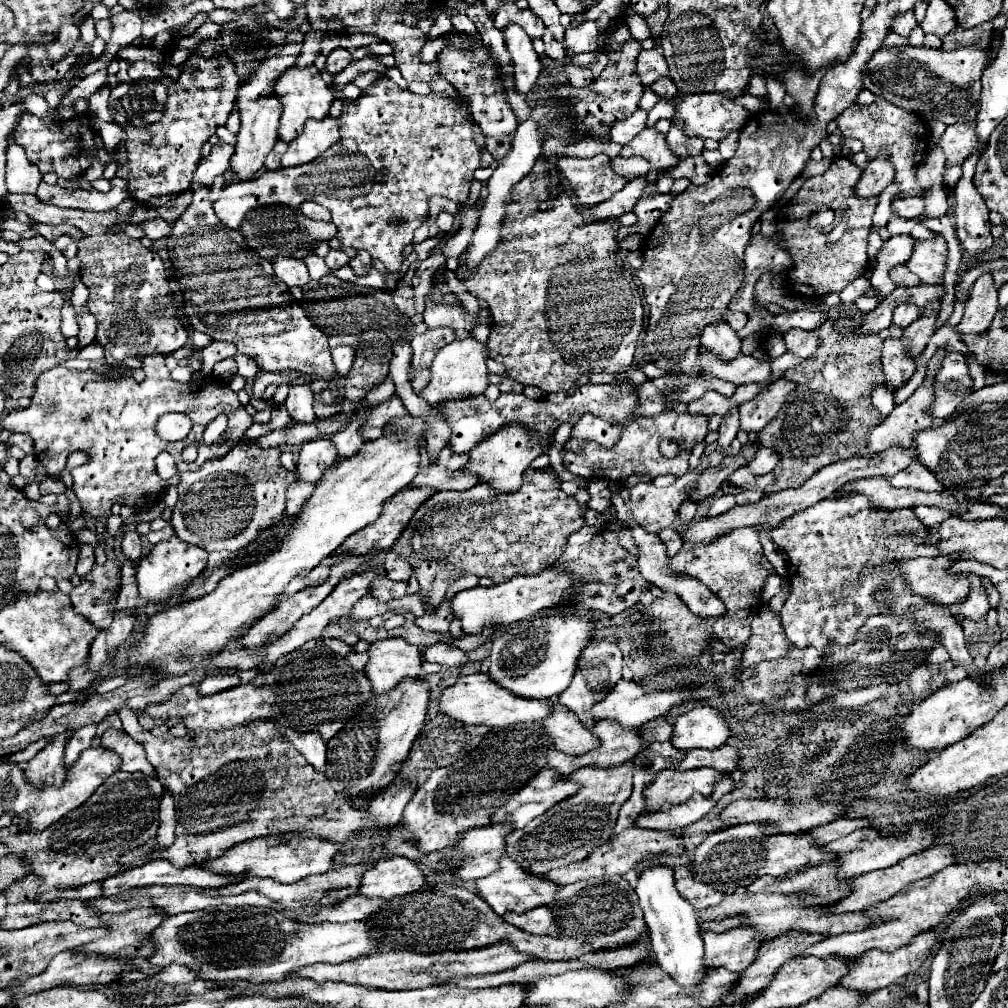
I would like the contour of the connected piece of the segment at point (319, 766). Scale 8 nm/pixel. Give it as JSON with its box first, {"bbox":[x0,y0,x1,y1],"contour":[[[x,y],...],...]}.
{"bbox":[280,727,326,771],"contour":[[[280,727],[280,731],[284,731],[284,737],[296,745],[296,749],[304,755],[304,759],[316,771],[324,771],[324,767],[326,767],[326,741],[318,733],[298,733],[298,731],[286,729],[286,727]]]}

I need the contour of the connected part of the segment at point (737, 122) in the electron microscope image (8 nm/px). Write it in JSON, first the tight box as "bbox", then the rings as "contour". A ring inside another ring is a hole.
{"bbox":[676,93,746,139],"contour":[[[722,93],[680,95],[676,123],[684,123],[684,129],[692,137],[724,139],[730,131],[742,129],[746,121],[746,109],[726,99]]]}

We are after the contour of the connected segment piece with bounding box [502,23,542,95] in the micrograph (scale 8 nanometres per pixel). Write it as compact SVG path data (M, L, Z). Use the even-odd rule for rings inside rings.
M514 23L508 25L504 31L504 43L506 49L512 55L514 61L514 81L516 81L516 91L520 93L530 93L536 85L536 79L540 75L542 63L538 61L538 53L532 47L530 37L522 27L516 27Z

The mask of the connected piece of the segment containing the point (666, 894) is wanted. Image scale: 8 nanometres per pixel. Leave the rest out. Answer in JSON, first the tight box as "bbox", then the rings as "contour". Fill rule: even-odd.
{"bbox":[636,865,708,987],"contour":[[[658,865],[644,871],[638,879],[636,893],[640,897],[640,907],[644,911],[646,925],[650,929],[652,949],[658,965],[680,985],[680,987],[696,987],[704,981],[708,973],[708,965],[704,963],[704,943],[698,933],[698,911],[688,905],[686,899],[674,887],[674,871],[670,867]]]}

